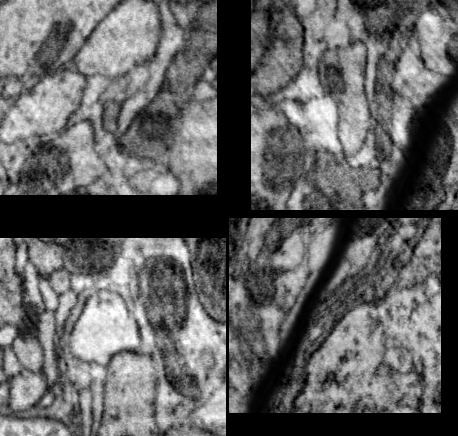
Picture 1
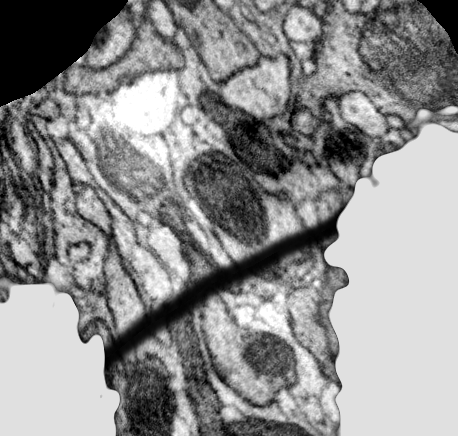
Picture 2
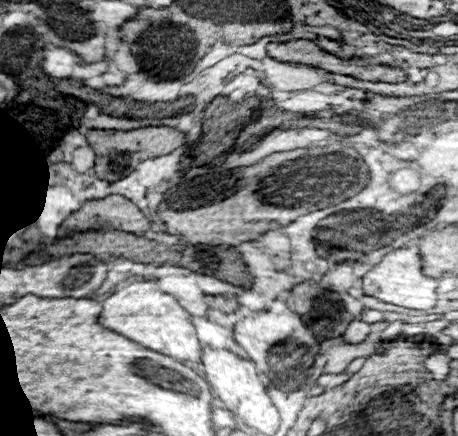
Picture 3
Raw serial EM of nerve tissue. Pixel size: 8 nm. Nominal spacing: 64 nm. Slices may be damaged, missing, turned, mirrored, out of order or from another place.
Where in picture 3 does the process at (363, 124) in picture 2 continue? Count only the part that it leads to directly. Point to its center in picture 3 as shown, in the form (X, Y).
(357, 332)

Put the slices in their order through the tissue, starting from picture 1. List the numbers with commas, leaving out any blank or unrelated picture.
1, 3, 2

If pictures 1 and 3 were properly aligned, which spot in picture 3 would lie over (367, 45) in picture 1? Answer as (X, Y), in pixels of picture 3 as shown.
(88, 127)

